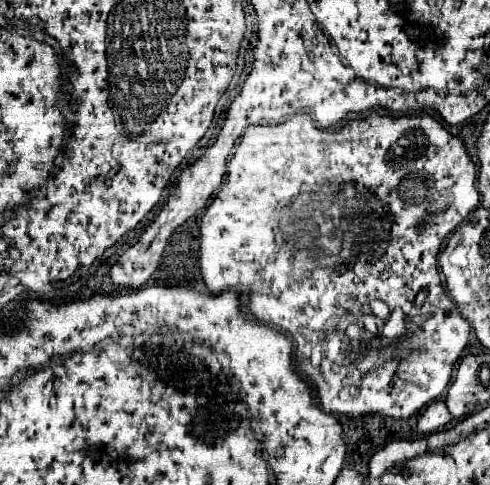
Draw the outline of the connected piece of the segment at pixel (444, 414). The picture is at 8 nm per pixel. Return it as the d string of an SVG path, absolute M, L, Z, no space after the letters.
M436 400L436 402L432 402L428 408L426 408L426 412L422 414L422 418L420 418L420 422L418 422L418 430L422 432L422 434L432 434L432 432L438 432L438 430L442 430L446 424L450 424L452 422L452 414L448 412L448 408L446 408L446 404L442 402L442 400Z

